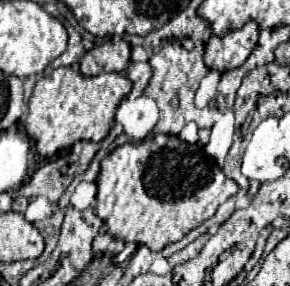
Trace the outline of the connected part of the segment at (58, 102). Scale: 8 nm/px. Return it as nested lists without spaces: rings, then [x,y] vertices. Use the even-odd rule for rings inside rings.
[[[56,68],[36,82],[28,102],[30,112],[24,128],[36,144],[36,152],[46,158],[54,156],[58,150],[70,148],[78,140],[102,142],[112,128],[120,100],[126,98],[130,90],[132,82],[118,72],[86,78],[74,68]]]

